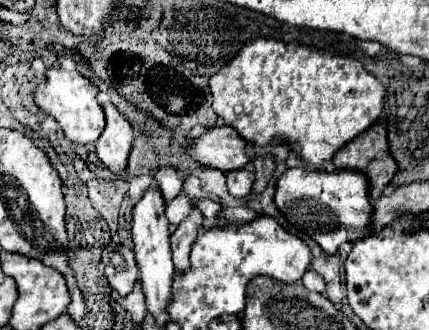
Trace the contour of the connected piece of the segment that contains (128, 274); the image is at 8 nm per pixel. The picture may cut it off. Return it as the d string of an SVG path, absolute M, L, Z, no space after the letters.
M109 243L103 249L103 261L101 263L105 267L105 277L107 277L109 285L121 297L127 297L133 291L135 281L139 279L139 269L137 269L133 251L127 247L115 247L113 243Z

